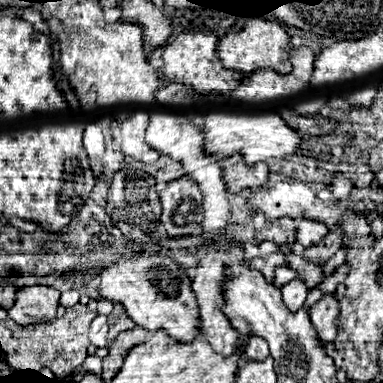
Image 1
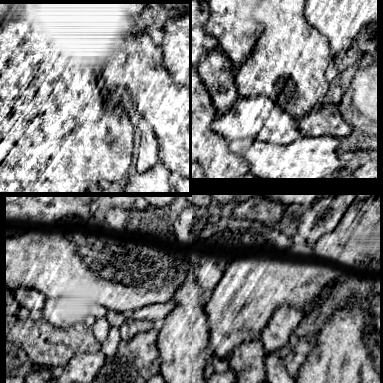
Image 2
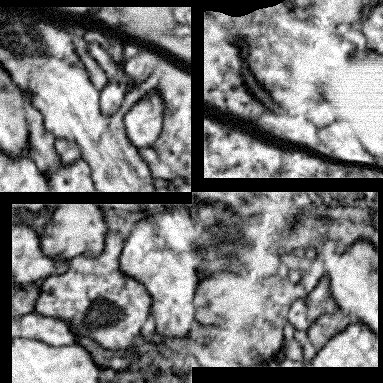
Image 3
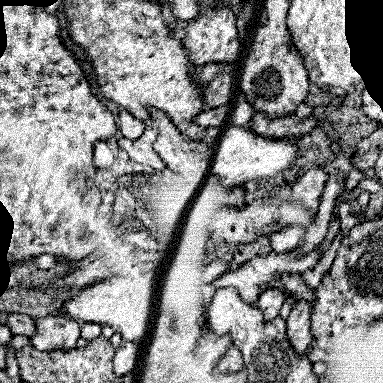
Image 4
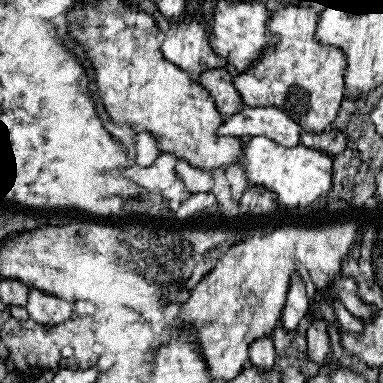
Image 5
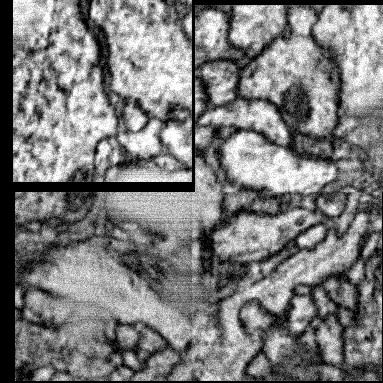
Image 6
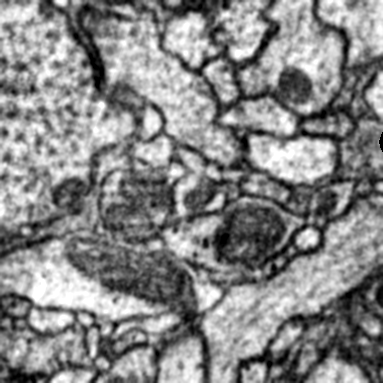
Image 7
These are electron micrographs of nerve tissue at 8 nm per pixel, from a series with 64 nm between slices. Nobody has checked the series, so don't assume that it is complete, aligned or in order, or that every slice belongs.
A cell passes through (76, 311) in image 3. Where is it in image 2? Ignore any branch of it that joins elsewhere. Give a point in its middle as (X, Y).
(290, 62)

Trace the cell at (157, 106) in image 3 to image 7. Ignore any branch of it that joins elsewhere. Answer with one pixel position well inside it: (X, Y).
(311, 354)

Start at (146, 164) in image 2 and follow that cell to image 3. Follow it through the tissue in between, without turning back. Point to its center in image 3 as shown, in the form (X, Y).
(321, 110)

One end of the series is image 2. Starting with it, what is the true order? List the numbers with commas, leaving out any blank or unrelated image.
2, 7, 5, 6, 4, 1, 3

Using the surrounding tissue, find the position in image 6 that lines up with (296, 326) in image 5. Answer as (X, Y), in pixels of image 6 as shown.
(300, 337)

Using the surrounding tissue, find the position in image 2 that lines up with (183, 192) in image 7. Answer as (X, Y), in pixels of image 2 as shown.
(185, 228)

